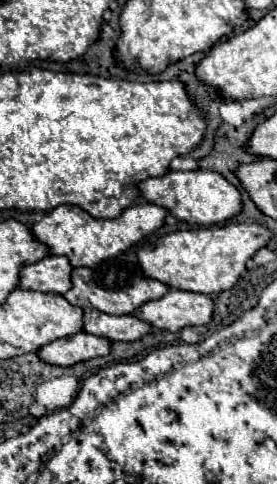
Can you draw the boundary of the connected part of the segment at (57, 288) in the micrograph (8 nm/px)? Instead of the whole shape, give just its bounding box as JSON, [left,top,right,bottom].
[19,254,73,294]

